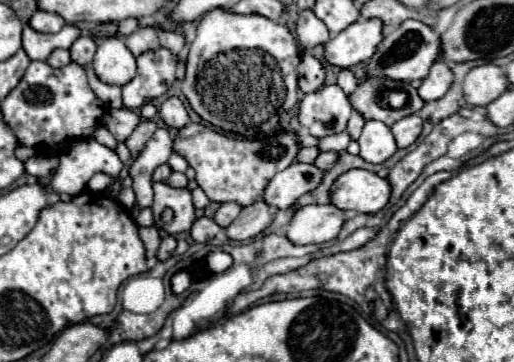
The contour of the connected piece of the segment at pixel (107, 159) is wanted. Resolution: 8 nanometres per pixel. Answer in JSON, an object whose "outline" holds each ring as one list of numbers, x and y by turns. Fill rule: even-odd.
{"outline":[[95,139,73,141,59,159,61,165,53,175,53,193,67,193,71,197,79,195,95,173,103,171,117,177,123,169,117,153]]}

